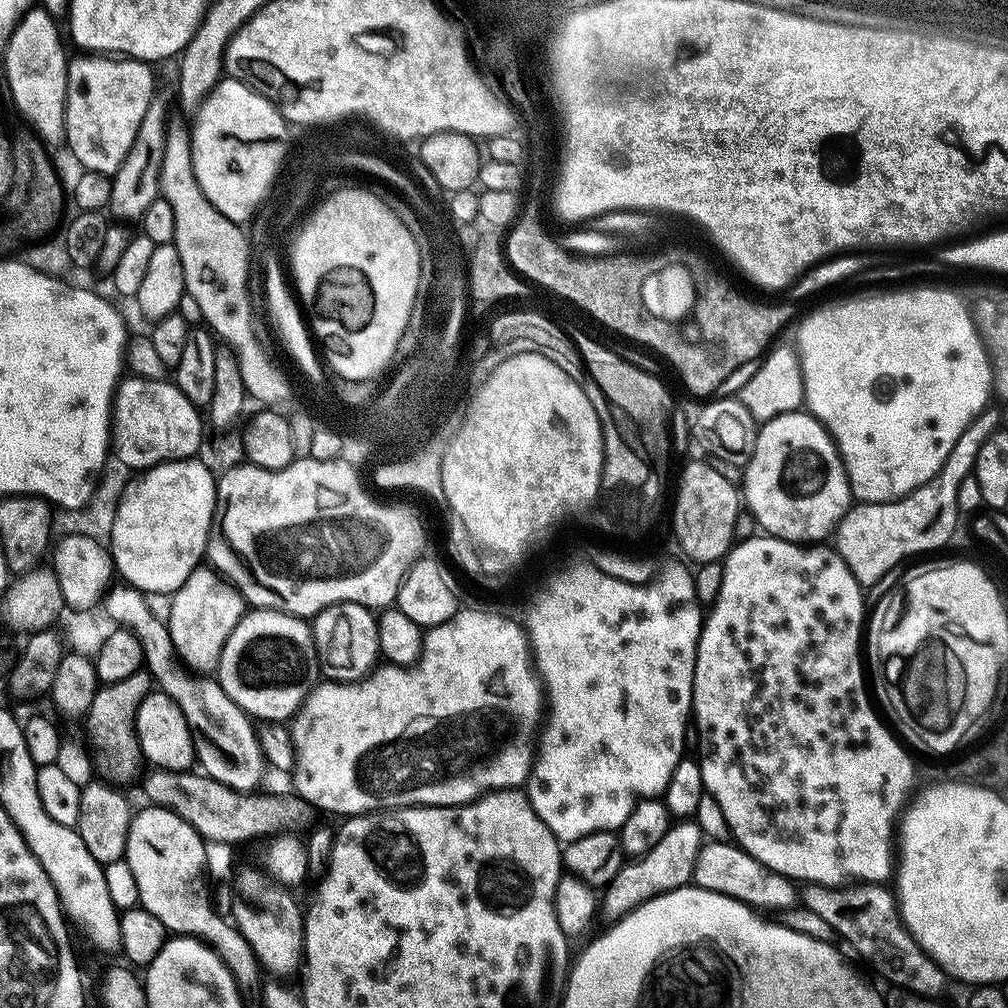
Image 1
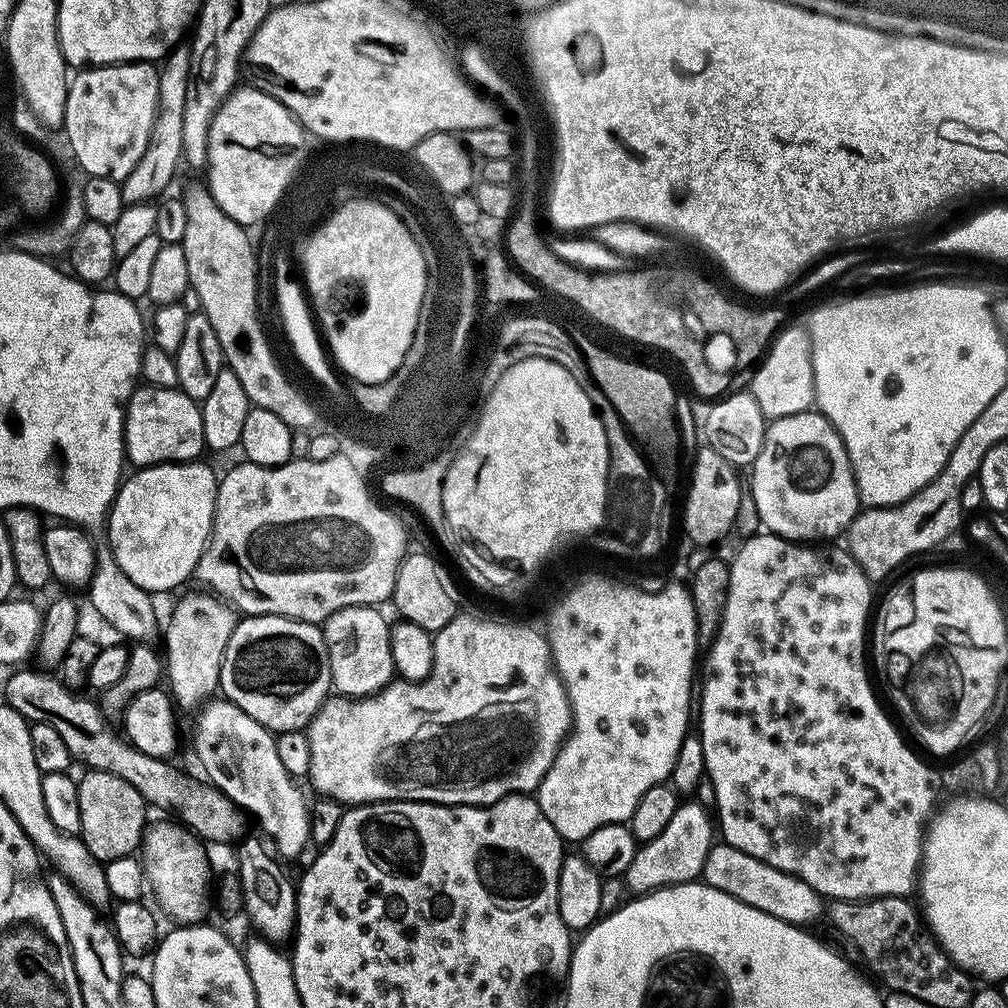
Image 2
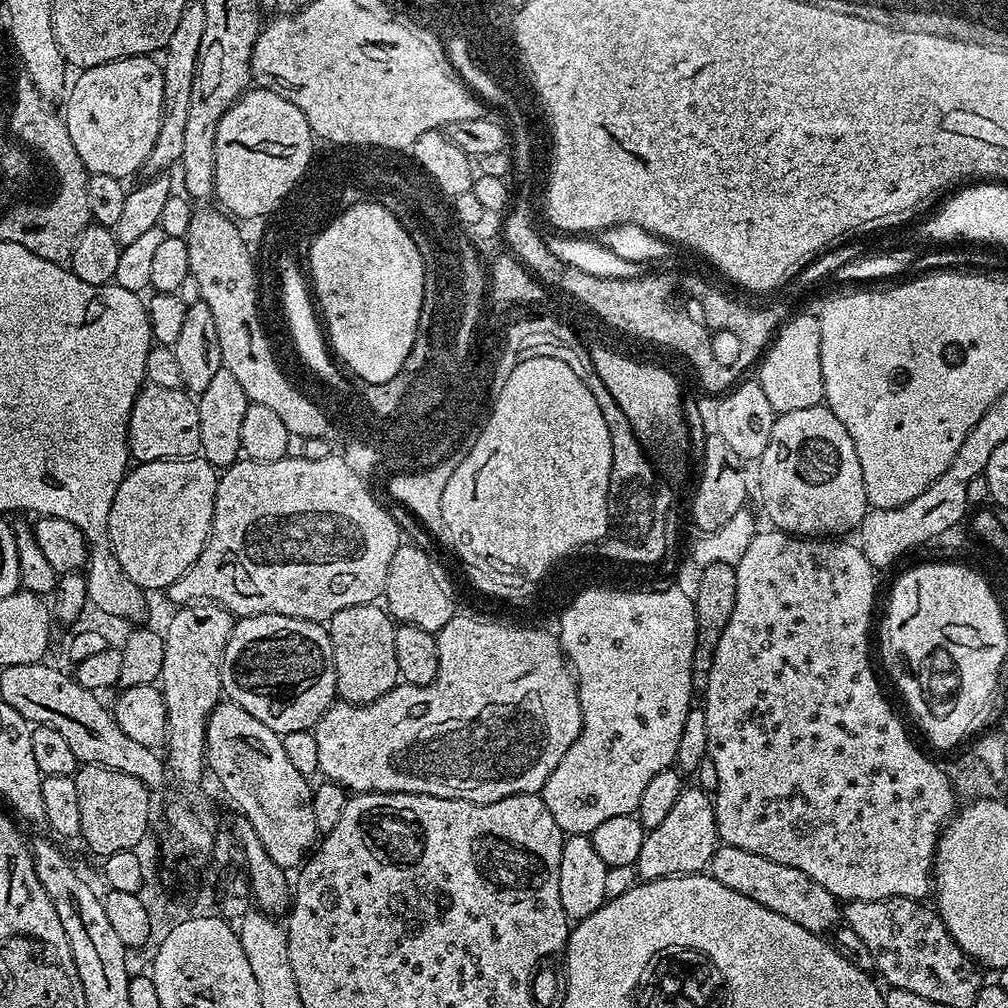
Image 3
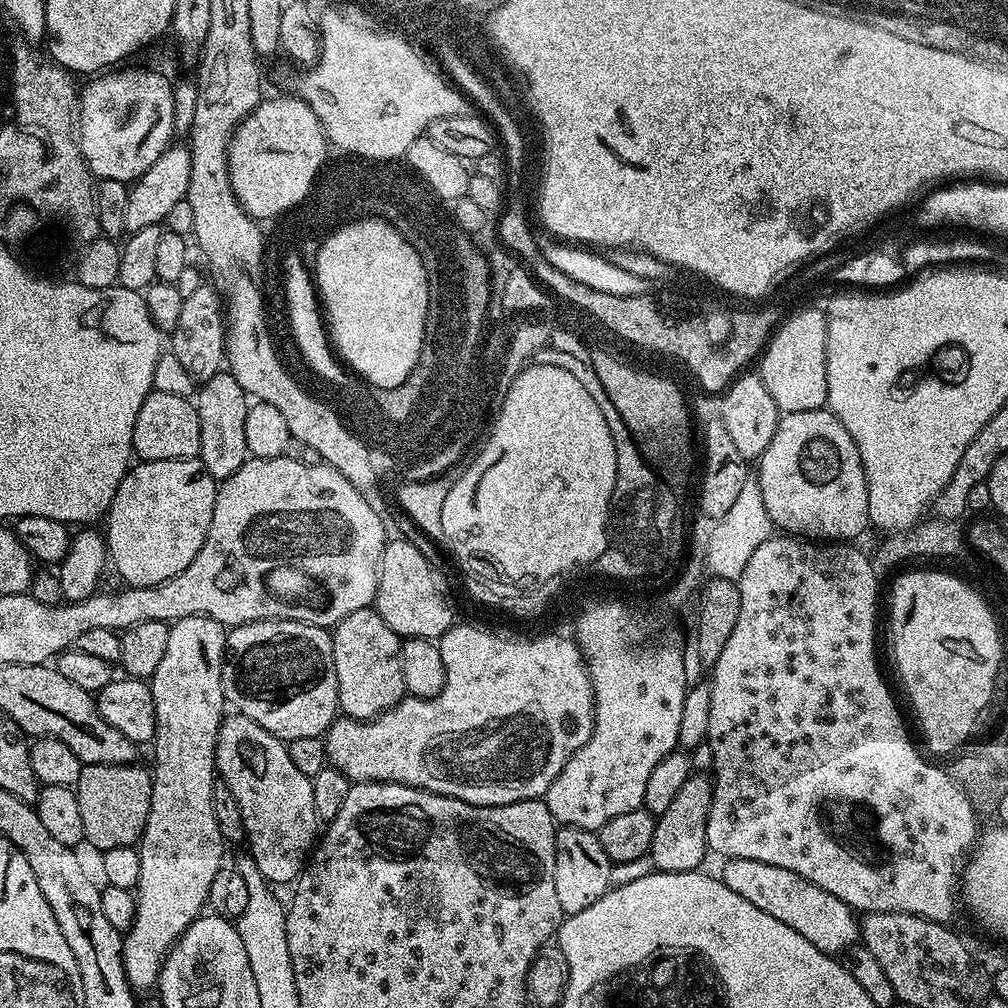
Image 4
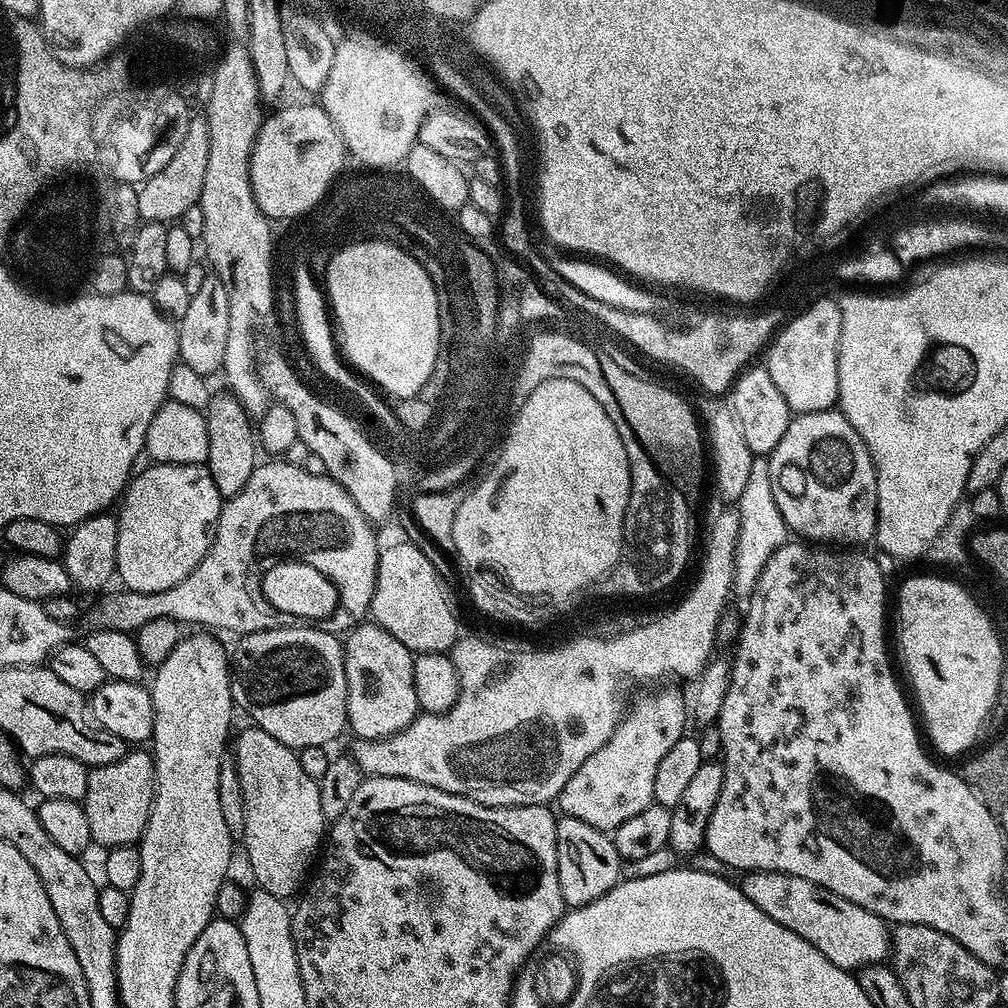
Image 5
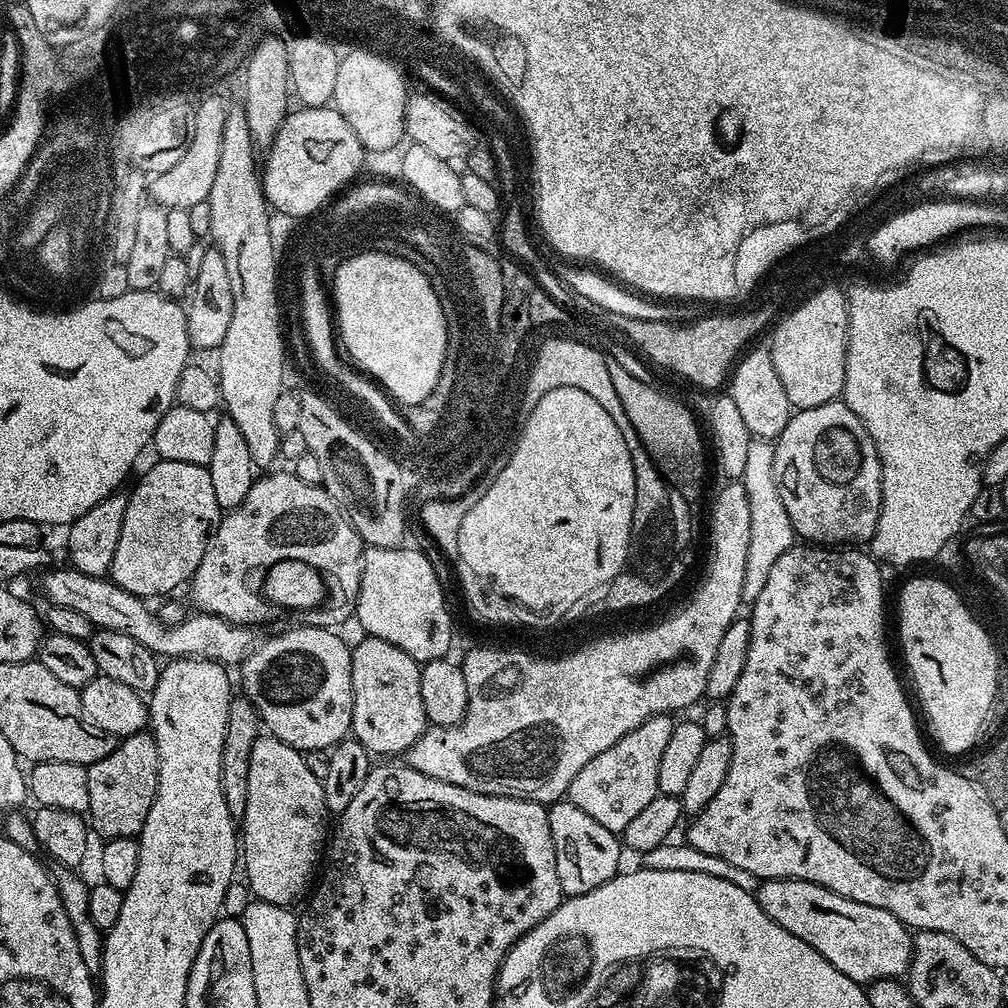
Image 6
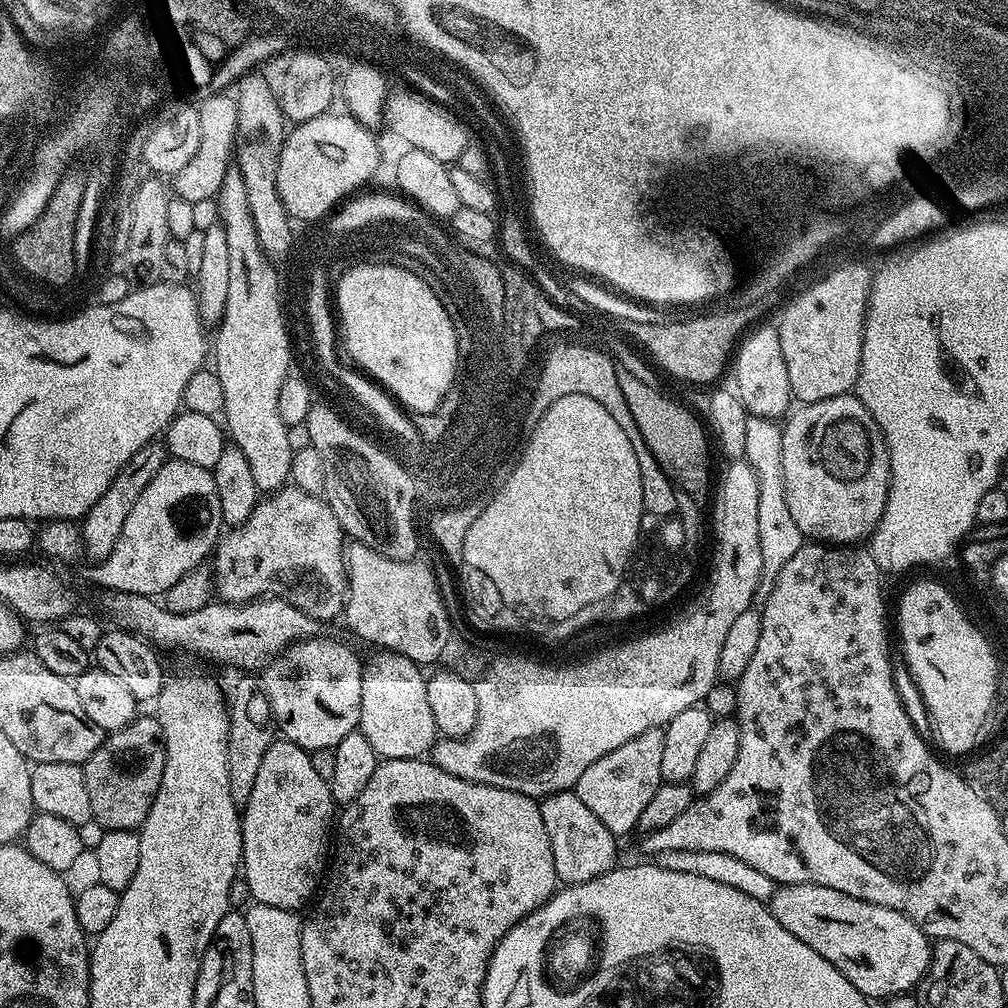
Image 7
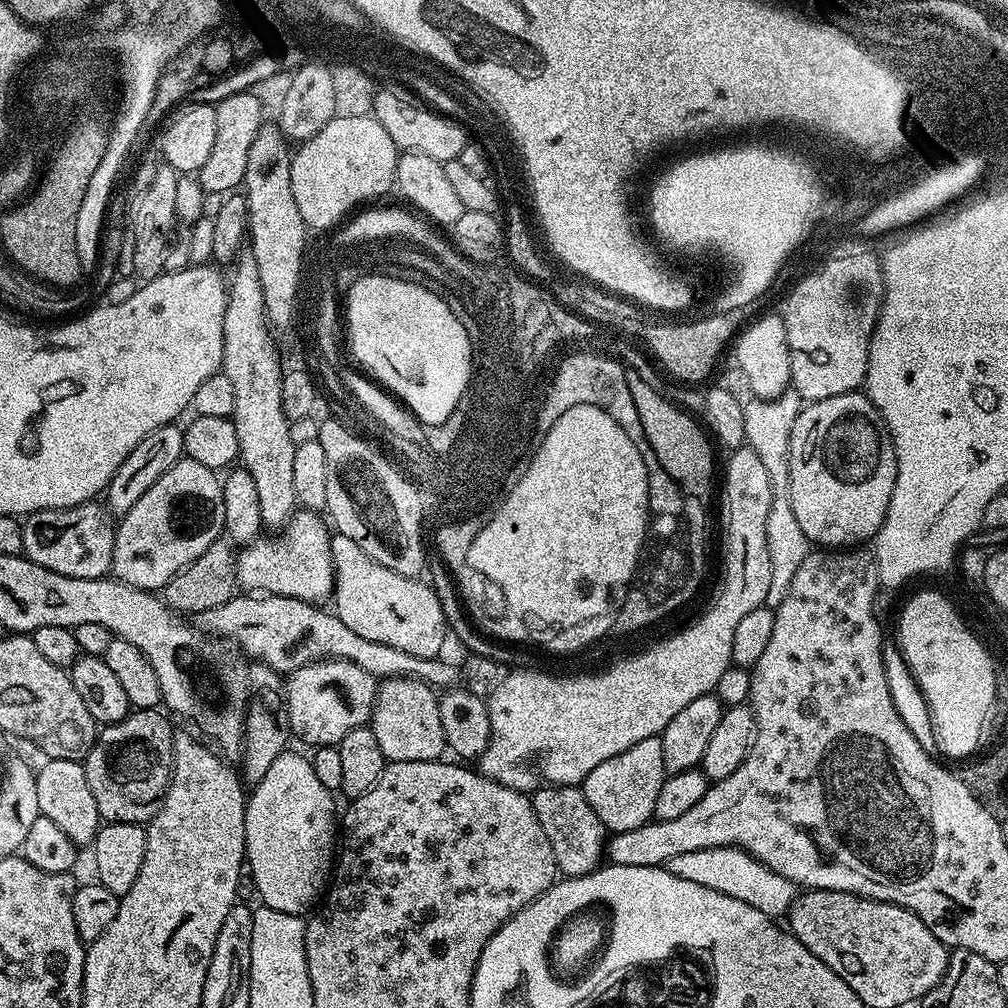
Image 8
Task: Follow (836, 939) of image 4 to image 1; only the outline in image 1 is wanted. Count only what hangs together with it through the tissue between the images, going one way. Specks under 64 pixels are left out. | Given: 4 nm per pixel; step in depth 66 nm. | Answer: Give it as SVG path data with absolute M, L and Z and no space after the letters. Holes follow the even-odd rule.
M708 840L701 843L700 853L694 862L691 883L697 888L726 894L756 910L788 908L795 900L796 903L798 900L798 888L793 881L789 880L787 876L761 866L752 855L735 842Z

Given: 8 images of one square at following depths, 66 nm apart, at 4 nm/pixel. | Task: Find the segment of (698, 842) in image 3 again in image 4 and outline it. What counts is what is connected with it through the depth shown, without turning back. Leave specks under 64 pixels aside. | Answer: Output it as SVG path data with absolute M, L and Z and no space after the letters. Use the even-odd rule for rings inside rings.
M707 775L689 776L688 781L682 785L682 790L678 790L674 802L670 802L666 814L658 817L650 859L659 871L695 872L701 867L704 855L709 855L706 826L712 805L712 785L713 781Z

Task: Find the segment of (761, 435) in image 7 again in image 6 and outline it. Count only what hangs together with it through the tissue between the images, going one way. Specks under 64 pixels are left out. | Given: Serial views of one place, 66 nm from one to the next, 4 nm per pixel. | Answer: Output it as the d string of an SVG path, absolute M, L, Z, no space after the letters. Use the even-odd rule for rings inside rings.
M754 438L749 453L746 454L745 469L740 479L747 497L750 498L751 510L751 546L747 555L746 582L743 583L742 598L742 602L746 604L756 600L759 591L766 584L766 577L770 574L774 562L796 542L793 524L774 481L774 448L775 445L769 441Z

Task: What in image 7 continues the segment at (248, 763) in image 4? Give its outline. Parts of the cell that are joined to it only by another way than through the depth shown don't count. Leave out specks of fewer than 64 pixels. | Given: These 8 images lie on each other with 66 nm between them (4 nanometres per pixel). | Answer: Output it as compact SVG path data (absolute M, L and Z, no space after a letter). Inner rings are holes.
M283 738L273 739L270 750L266 750L266 758L262 758L258 778L254 778L250 802L243 805L240 821L244 855L242 877L249 883L250 894L255 903L278 906L282 910L300 910L304 903L307 905L317 895L326 872L326 857L330 852L330 837L334 832L332 808L334 809L334 801L331 783L314 771L311 755L294 742Z

